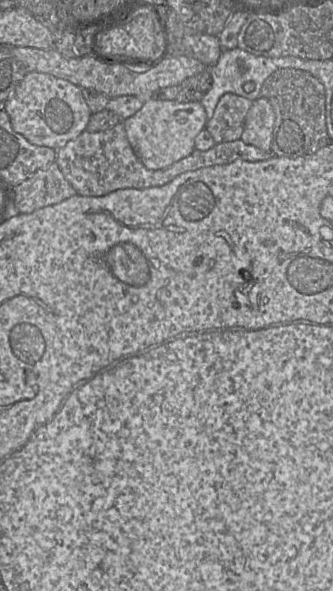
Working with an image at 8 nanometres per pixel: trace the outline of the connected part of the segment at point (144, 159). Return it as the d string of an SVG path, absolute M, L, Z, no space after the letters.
M150 98L131 117L123 120L127 139L142 164L149 170L164 169L189 156L195 150L195 138L205 127L208 118L201 102L180 103L177 100L155 100Z

